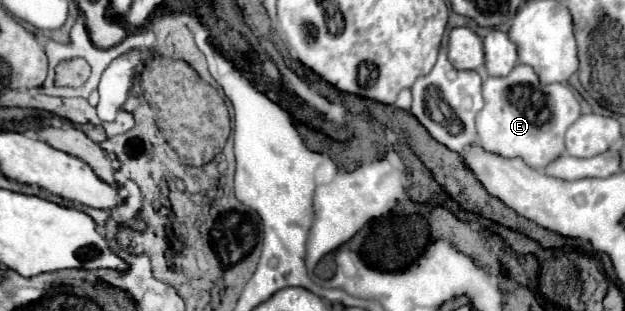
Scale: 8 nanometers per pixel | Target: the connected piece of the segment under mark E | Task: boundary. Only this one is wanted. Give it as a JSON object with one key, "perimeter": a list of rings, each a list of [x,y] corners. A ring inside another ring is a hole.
{"perimeter":[[[519,64],[511,70],[507,76],[489,76],[483,80],[483,98],[485,106],[477,114],[477,134],[479,144],[487,152],[495,152],[499,156],[507,158],[523,158],[531,168],[545,174],[547,164],[557,160],[559,156],[567,154],[565,146],[565,132],[567,128],[583,114],[595,114],[593,106],[581,96],[577,84],[571,84],[573,78],[577,78],[578,70],[567,82],[553,82],[553,84],[541,84],[535,76],[535,70],[527,64]]]}

